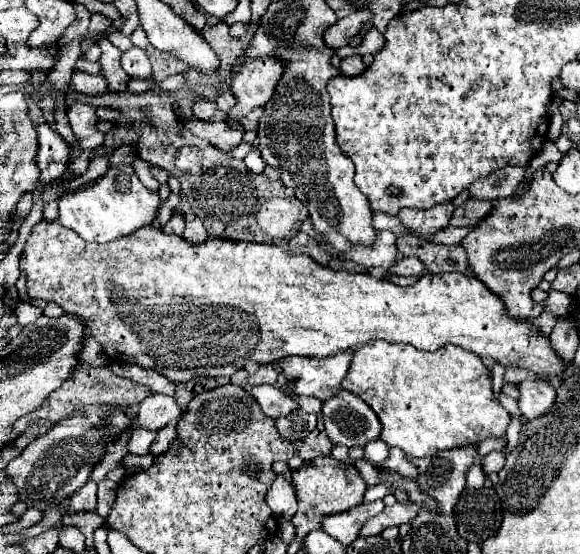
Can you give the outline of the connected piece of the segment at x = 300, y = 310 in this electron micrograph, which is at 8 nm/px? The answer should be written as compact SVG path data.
M38 222L28 238L28 244L22 252L20 258L20 272L26 274L26 286L28 286L28 296L30 298L38 298L44 302L56 302L58 306L62 306L64 314L70 316L82 316L82 320L86 322L86 326L90 328L92 336L102 344L104 352L108 354L110 360L116 362L128 362L128 364L138 364L140 368L146 370L156 370L158 374L166 376L170 382L180 384L180 382L188 382L194 376L232 376L236 370L240 370L240 358L242 360L252 360L256 364L276 364L278 360L286 358L286 356L308 356L308 358L324 358L324 356L332 356L338 352L346 352L348 348L352 348L354 344L362 344L368 340L384 340L384 342L404 342L404 344L412 344L418 350L438 350L444 344L456 344L468 352L478 354L480 358L494 358L504 366L522 366L528 370L538 372L538 376L542 380L546 380L546 376L564 376L564 362L554 354L550 340L544 338L540 334L538 328L534 328L528 320L514 320L508 318L504 314L504 304L502 300L492 294L484 284L480 284L480 280L476 280L476 276L468 276L462 272L450 272L450 274L426 274L422 276L414 286L396 286L392 282L380 280L376 276L370 274L350 274L344 270L332 270L328 266L320 266L318 262L314 262L308 254L302 252L290 252L284 250L278 244L254 244L254 242L236 242L236 240L226 240L226 238L216 238L216 236L208 236L202 244L188 244L184 238L176 236L176 234L168 234L164 232L160 226L144 226L136 232L132 232L132 236L122 236L120 240L108 242L108 244L92 244L82 240L80 236L76 236L76 232L60 226L60 224L48 224L48 222Z

